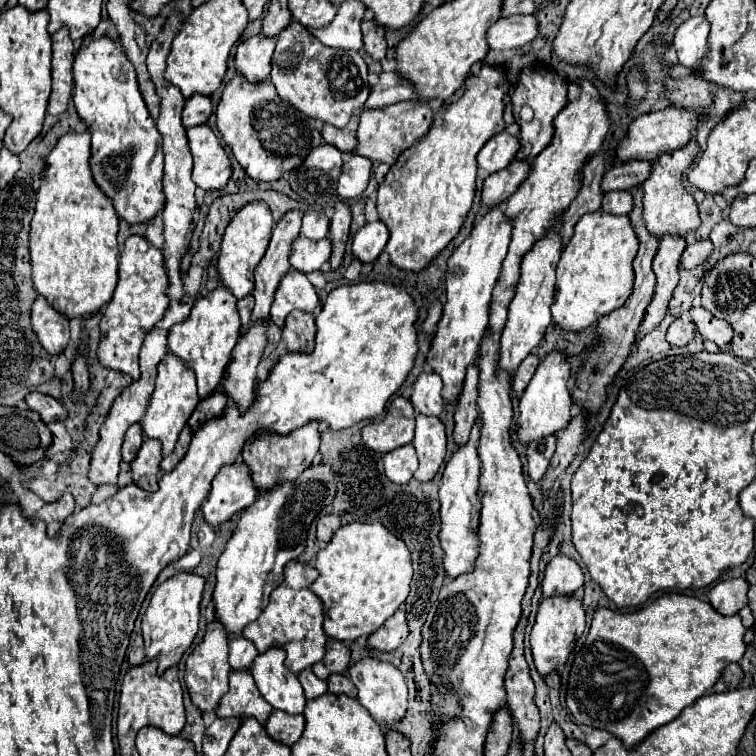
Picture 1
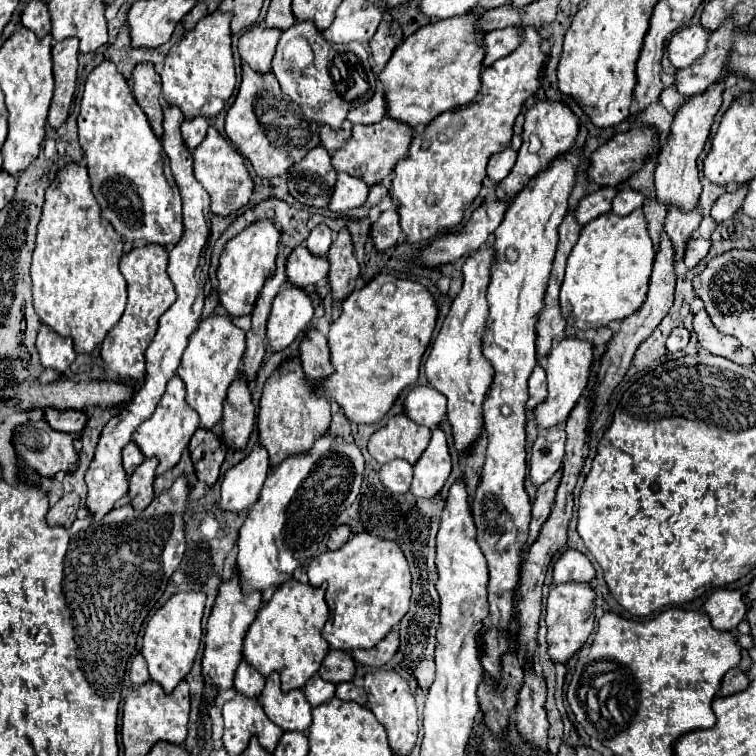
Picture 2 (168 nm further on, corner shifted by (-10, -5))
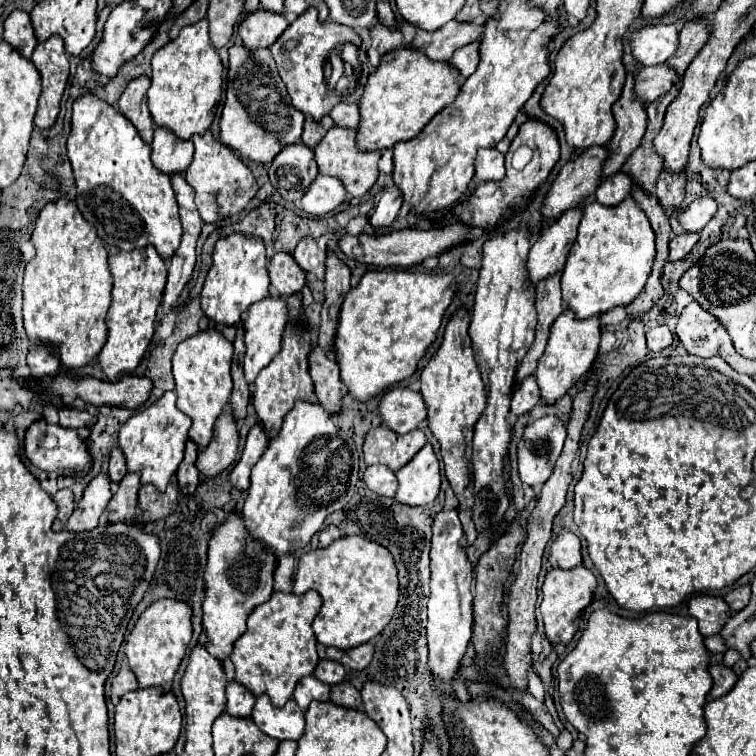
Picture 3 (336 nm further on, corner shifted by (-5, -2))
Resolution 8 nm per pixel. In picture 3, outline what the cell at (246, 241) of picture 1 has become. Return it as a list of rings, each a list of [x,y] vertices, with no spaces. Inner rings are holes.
[[[232,233],[222,237],[214,249],[214,263],[204,281],[204,289],[200,293],[202,311],[214,321],[222,325],[236,325],[242,319],[242,313],[256,301],[268,295],[270,277],[268,277],[268,257],[266,245],[258,237],[248,237],[240,233]]]

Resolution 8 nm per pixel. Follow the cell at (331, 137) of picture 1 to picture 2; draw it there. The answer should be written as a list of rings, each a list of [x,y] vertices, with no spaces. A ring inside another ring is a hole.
[[[345,120],[339,130],[331,130],[329,126],[321,126],[321,132],[319,132],[321,144],[323,144],[329,152],[339,150],[339,146],[343,146],[349,136],[351,136],[351,122],[349,122],[349,120]]]

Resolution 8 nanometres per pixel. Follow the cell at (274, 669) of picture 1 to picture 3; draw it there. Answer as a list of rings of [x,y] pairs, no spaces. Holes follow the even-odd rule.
[[[260,695],[254,705],[252,719],[260,731],[278,741],[298,741],[304,731],[304,711],[298,709],[298,703],[294,699],[290,699],[284,707],[274,707],[268,695]]]

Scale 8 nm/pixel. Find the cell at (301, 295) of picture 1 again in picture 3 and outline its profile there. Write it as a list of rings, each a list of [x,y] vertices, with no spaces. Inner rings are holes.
[[[266,297],[254,305],[250,305],[244,321],[244,341],[246,341],[246,355],[244,355],[244,375],[248,383],[254,383],[256,375],[272,361],[272,357],[280,351],[280,341],[288,323],[288,303],[282,297]]]

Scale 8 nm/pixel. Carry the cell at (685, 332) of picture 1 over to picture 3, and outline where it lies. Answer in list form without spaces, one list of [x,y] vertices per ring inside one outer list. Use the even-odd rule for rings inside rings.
[[[660,325],[660,327],[650,329],[648,335],[646,335],[646,339],[648,339],[648,349],[650,351],[662,351],[662,349],[666,349],[666,347],[672,345],[674,335],[672,335],[672,331],[666,325]]]

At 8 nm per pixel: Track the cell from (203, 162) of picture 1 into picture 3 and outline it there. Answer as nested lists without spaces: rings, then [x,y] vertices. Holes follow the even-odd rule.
[[[206,131],[204,135],[194,135],[192,143],[196,151],[194,151],[194,159],[190,167],[184,171],[184,177],[196,189],[194,201],[196,201],[202,221],[214,223],[214,221],[222,221],[230,215],[240,213],[258,191],[256,179],[252,177],[250,169],[242,163],[242,159],[230,147],[214,139],[210,131]]]

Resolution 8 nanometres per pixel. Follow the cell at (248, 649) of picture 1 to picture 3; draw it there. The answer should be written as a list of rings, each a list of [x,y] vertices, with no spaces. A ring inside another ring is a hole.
[[[230,681],[226,687],[226,711],[236,717],[250,717],[256,703],[256,695],[238,681]]]

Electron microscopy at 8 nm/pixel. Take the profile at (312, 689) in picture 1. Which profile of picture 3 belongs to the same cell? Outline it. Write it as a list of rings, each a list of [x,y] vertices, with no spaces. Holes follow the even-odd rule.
[[[308,675],[304,679],[298,681],[296,691],[294,691],[294,699],[298,703],[298,707],[302,711],[308,709],[310,701],[328,701],[330,699],[330,687],[322,681],[318,681],[314,675]]]

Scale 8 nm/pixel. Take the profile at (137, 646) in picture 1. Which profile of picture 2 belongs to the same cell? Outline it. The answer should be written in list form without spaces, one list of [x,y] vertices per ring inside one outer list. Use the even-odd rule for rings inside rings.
[[[137,654],[131,662],[131,670],[129,670],[129,678],[131,678],[131,684],[133,686],[141,686],[141,684],[147,684],[151,678],[149,678],[149,672],[147,672],[147,664],[145,664],[145,658],[141,654]]]

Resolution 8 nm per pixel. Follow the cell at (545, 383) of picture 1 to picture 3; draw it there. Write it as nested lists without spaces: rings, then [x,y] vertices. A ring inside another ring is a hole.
[[[564,311],[554,325],[550,327],[550,339],[546,351],[538,359],[536,379],[540,387],[542,401],[546,405],[554,405],[560,401],[572,387],[576,387],[584,375],[592,369],[594,359],[598,355],[600,343],[600,319],[574,319],[572,311]]]

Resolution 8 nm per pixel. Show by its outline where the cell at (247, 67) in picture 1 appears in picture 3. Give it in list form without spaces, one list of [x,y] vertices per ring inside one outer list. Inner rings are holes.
[[[258,9],[240,23],[238,35],[248,51],[258,51],[270,47],[286,27],[288,21],[284,19],[284,15],[274,15],[272,11]]]

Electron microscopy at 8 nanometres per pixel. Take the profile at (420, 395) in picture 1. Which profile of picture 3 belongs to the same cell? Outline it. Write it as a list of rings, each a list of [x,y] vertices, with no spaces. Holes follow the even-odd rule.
[[[394,387],[380,401],[380,417],[384,425],[402,435],[416,429],[428,417],[428,407],[418,391]]]

